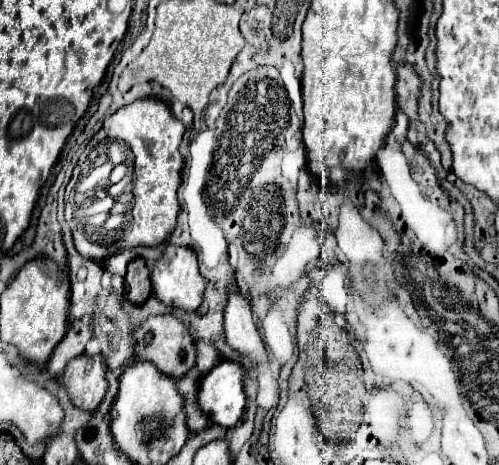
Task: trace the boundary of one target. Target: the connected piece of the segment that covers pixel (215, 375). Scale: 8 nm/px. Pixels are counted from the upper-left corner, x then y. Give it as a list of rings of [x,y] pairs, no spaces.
[[[223,360],[209,370],[199,386],[199,408],[209,416],[209,420],[223,428],[235,426],[245,410],[245,392],[241,378],[241,364]]]

